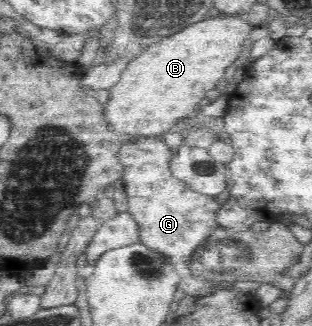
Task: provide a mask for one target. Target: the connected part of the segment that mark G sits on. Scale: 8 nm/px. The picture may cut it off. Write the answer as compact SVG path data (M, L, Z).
M162 136L124 139L122 148L119 148L119 158L122 158L121 162L124 166L122 179L124 179L125 193L128 198L127 211L139 224L139 242L168 258L167 262L173 266L184 264L188 267L194 250L219 227L216 212L222 208L222 204L216 200L216 197L194 192L185 182L178 181L175 176L172 176L169 167L173 158L171 149Z

